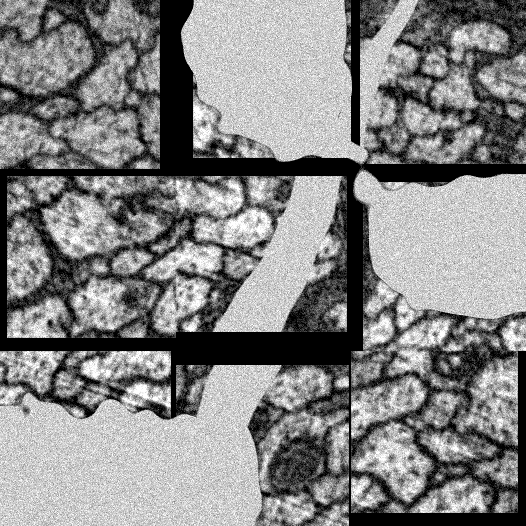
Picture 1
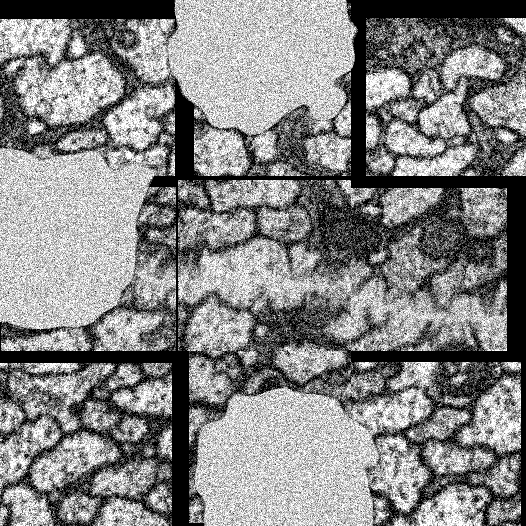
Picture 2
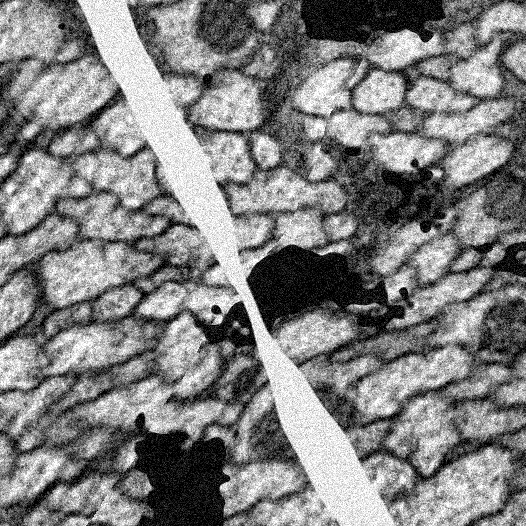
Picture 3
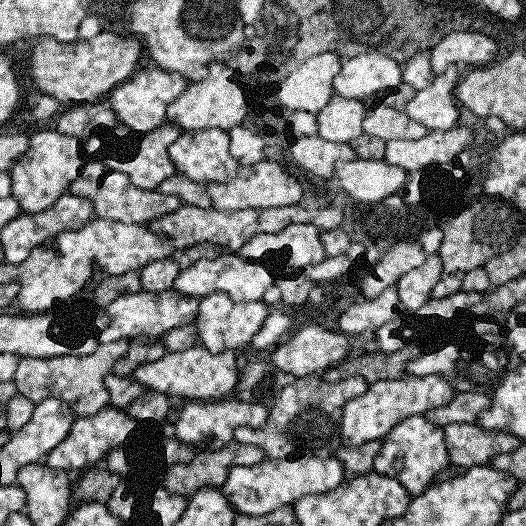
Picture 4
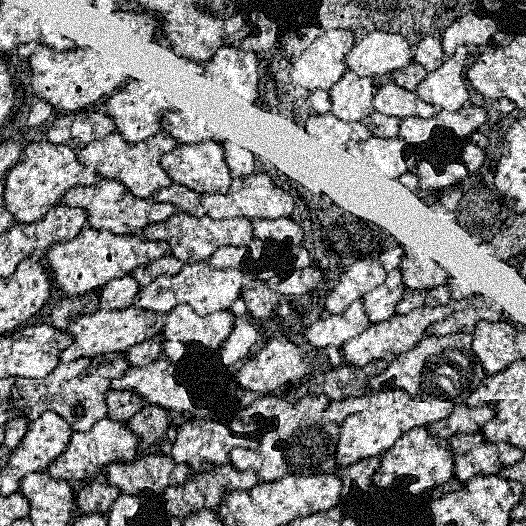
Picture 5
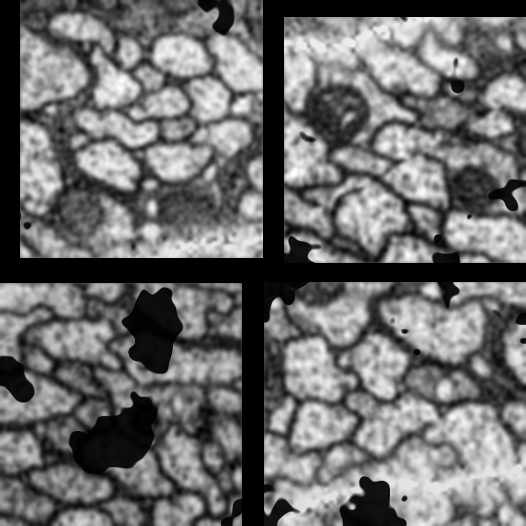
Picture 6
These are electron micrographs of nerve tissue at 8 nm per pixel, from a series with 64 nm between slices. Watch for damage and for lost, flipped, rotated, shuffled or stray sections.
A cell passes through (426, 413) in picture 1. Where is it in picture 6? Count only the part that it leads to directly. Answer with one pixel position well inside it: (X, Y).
(351, 160)

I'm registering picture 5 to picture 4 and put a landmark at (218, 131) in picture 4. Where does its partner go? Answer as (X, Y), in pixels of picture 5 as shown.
(207, 142)

